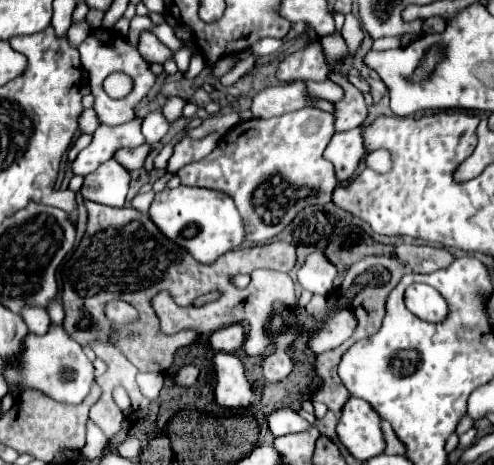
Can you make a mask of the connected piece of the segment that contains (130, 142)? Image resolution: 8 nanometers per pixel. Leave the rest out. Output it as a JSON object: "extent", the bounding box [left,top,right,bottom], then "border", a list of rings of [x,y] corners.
{"extent":[72,117,144,175],"border":[[[134,117],[128,123],[122,123],[118,127],[100,125],[94,133],[92,143],[82,149],[72,165],[72,171],[76,175],[88,175],[94,169],[98,169],[104,161],[112,159],[120,147],[138,147],[144,143],[144,135],[140,133],[140,117]]]}

